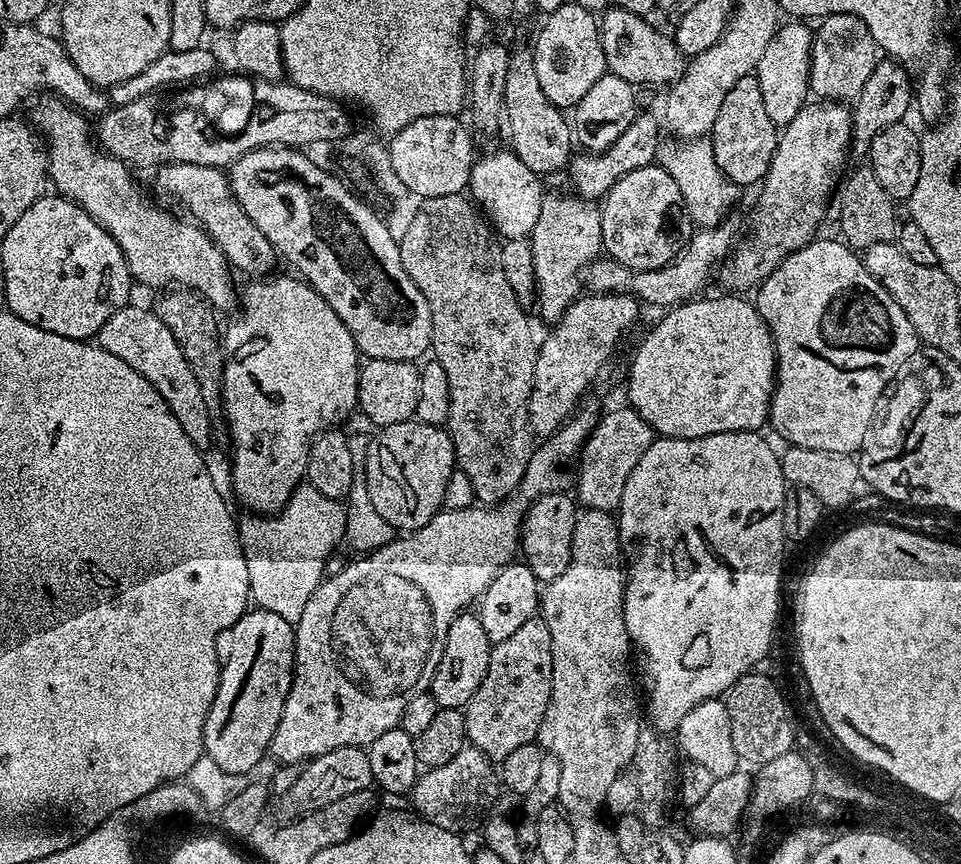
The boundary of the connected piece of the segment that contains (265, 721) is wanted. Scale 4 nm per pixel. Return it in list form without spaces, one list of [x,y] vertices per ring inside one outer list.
[[[253,607],[243,612],[230,630],[232,641],[228,644],[228,657],[220,665],[220,681],[214,702],[204,723],[204,752],[214,760],[219,769],[232,775],[246,775],[262,757],[269,755],[272,739],[282,718],[282,706],[290,694],[292,675],[296,669],[296,630],[293,624],[270,610]]]

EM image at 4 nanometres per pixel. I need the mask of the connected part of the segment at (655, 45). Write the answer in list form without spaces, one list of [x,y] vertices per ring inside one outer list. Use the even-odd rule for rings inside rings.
[[[615,6],[609,7],[603,13],[602,19],[599,21],[600,41],[602,50],[606,54],[607,71],[618,78],[626,78],[626,82],[630,82],[634,86],[671,86],[677,80],[673,76],[668,76],[668,68],[664,68],[664,60],[668,60],[668,56],[672,56],[672,52],[680,51],[675,39],[669,33],[667,36],[666,33],[659,32],[650,21],[651,19]]]

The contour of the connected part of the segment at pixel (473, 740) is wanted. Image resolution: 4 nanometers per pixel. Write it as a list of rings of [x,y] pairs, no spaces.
[[[542,618],[522,622],[510,638],[492,646],[490,666],[482,686],[462,711],[466,722],[467,743],[493,762],[503,762],[506,754],[518,746],[533,743],[539,737],[542,718],[550,702],[552,689],[552,639]]]

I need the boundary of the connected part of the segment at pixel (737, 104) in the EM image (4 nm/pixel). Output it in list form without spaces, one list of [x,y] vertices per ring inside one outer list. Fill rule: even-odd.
[[[755,75],[738,78],[732,89],[726,94],[722,106],[718,109],[718,118],[710,133],[714,162],[737,186],[744,184],[759,185],[770,170],[774,150],[778,139],[778,126],[770,122],[766,114],[766,105],[762,102],[762,90],[758,88]]]

